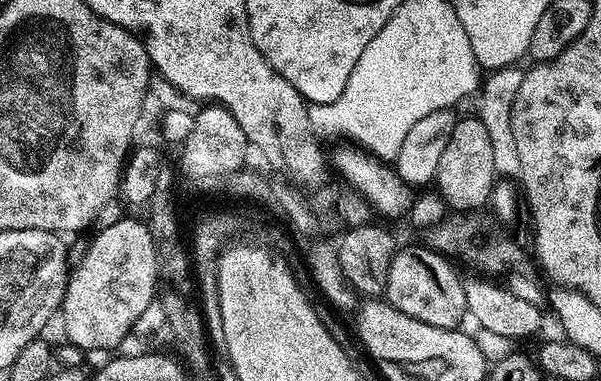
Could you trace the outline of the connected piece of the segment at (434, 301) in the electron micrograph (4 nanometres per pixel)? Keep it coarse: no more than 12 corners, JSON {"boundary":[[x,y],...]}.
{"boundary":[[396,249],[385,300],[456,329],[468,313],[464,279],[440,251]]}

